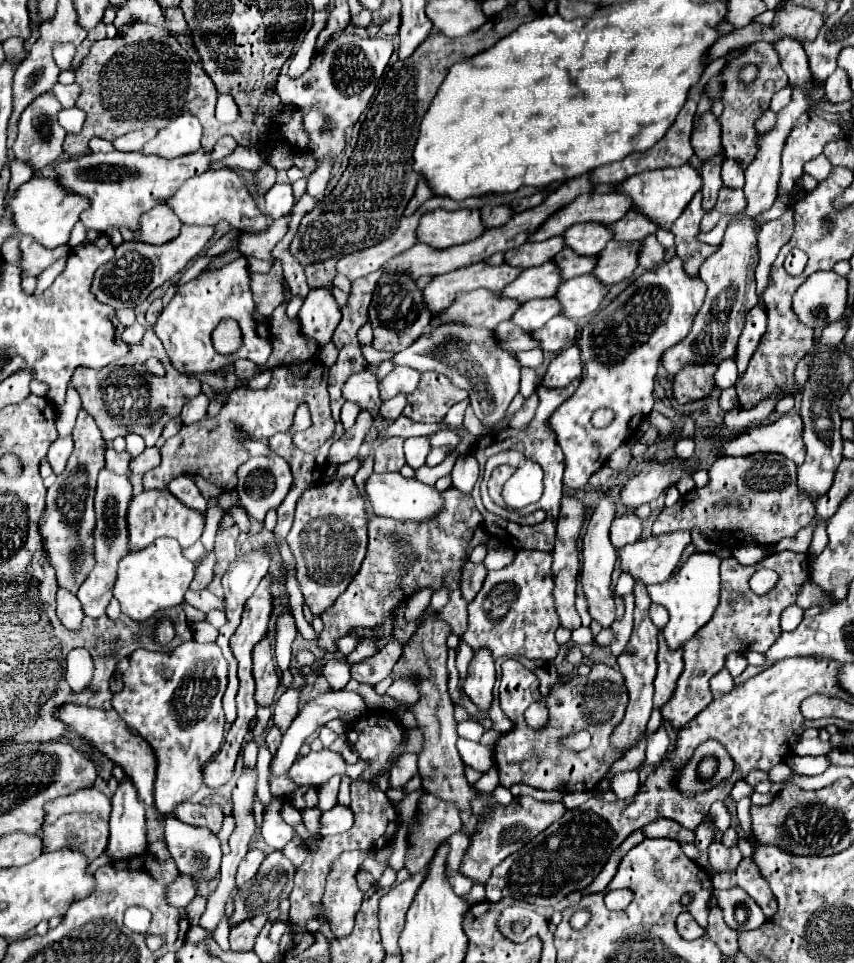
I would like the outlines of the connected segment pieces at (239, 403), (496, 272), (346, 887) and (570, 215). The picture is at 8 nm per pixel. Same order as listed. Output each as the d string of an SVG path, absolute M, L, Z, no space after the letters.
M310 358L310 360L294 360L290 366L286 366L286 364L276 366L270 372L272 372L272 380L266 388L262 388L262 390L244 388L244 386L236 388L230 394L228 404L220 410L220 414L216 418L204 416L200 422L196 422L192 426L184 426L176 436L168 438L166 444L160 448L160 452L162 452L160 466L152 468L142 478L144 488L146 490L154 490L154 488L164 490L172 478L188 476L202 490L202 496L212 498L212 496L224 494L226 490L236 486L236 470L238 470L238 466L242 466L242 462L238 462L236 432L242 430L242 432L248 432L258 438L270 438L276 432L284 432L290 428L294 412L300 402L309 402L307 405L312 425L309 429L298 433L300 437L293 438L294 444L300 450L308 453L319 449L332 436L336 426L332 419L327 389L329 368L322 362Z
M486 262L464 266L440 276L434 276L432 282L424 288L426 304L430 310L440 312L446 310L460 292L472 292L476 288L488 288L492 292L502 292L504 286L514 282L522 274L522 268L514 268L508 264L488 266Z
M344 852L332 866L324 886L324 908L336 938L344 938L354 928L354 916L364 894L356 886L356 870L366 860L366 852Z
M584 194L578 196L576 202L570 202L570 206L564 206L564 210L558 210L558 214L552 214L542 228L530 236L530 242L546 240L552 236L564 234L570 226L588 222L588 220L598 220L606 224L614 224L620 218L624 218L630 210L634 208L634 202L626 194Z

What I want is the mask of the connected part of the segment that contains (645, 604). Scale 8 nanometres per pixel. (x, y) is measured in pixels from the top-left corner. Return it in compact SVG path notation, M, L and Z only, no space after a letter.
M636 580L634 584L634 596L636 596L636 610L634 610L634 634L626 646L626 650L618 656L618 666L620 672L624 676L626 688L628 688L628 706L626 706L626 714L622 718L622 722L614 728L610 744L620 750L620 752L628 752L638 738L644 734L646 724L650 720L650 712L652 712L652 696L654 696L654 678L656 678L656 654L658 654L658 628L654 626L654 622L650 620L650 594L646 590L646 584Z

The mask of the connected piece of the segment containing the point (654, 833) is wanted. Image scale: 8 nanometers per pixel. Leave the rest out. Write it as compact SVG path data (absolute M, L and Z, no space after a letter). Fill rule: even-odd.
M658 818L658 822L650 822L650 826L644 826L644 834L650 838L672 838L678 842L694 840L692 830L686 830L684 826L678 826L678 822L670 822L666 818Z

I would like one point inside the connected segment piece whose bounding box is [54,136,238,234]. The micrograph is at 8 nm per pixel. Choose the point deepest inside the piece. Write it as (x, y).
(122, 186)

